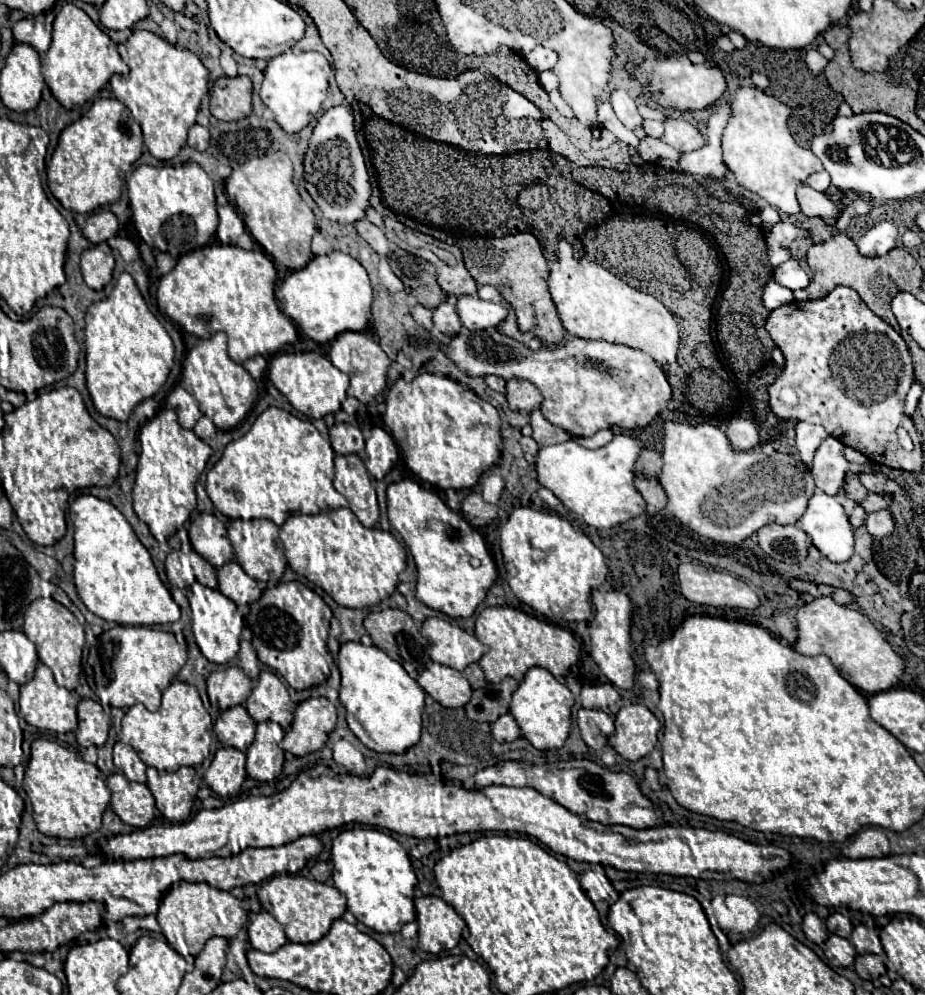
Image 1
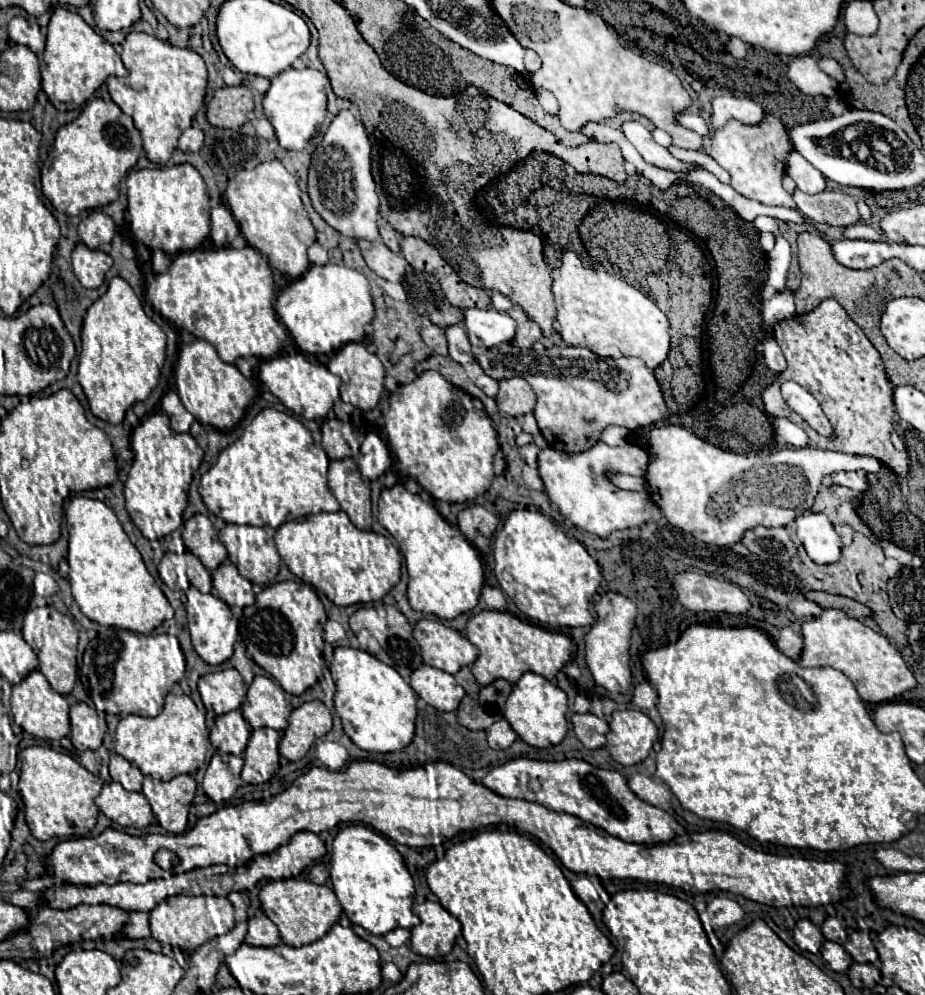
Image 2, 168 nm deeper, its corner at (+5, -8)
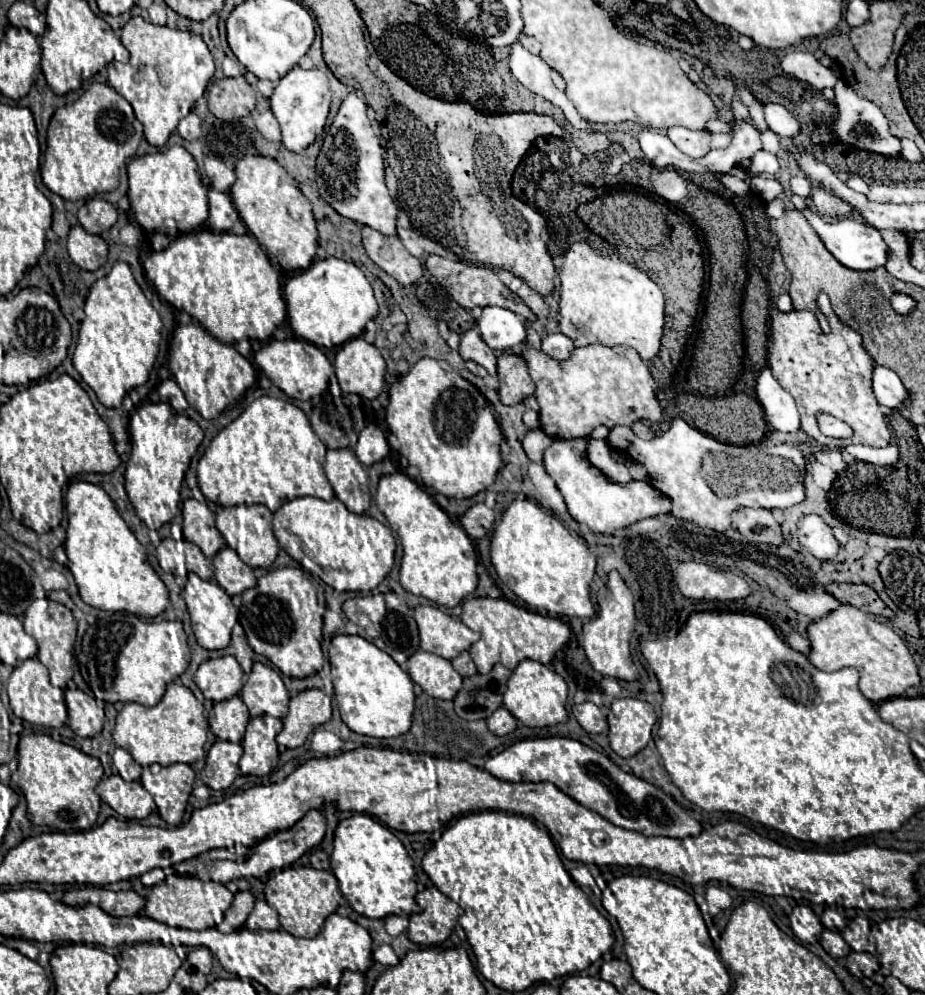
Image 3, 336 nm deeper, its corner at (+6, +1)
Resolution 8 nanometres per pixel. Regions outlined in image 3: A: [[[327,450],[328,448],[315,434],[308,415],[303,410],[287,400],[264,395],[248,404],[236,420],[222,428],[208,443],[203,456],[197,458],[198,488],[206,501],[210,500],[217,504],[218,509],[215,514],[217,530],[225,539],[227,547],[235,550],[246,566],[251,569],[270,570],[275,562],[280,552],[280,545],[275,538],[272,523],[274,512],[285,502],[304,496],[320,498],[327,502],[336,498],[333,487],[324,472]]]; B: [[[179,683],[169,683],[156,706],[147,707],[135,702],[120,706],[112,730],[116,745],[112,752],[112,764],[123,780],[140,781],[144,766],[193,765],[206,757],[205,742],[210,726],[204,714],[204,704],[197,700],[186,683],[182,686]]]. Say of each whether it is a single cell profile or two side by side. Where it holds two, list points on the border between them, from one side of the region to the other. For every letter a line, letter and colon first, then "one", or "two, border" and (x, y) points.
A: two, border (218, 508), (220, 506), (260, 503), (273, 513)
B: two, border (115, 746), (122, 747), (142, 767)

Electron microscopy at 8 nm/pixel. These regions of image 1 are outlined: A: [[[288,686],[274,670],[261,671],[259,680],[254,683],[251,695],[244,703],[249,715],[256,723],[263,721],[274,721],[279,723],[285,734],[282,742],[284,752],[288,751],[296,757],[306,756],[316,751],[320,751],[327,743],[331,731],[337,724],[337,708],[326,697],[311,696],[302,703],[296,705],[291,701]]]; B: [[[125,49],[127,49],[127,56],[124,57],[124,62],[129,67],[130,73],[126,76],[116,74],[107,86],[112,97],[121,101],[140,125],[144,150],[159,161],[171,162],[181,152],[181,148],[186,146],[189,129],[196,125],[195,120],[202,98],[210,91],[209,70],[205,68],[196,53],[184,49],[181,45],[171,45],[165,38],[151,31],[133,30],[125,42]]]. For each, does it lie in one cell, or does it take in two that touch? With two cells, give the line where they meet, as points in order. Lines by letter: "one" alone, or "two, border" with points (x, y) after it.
A: two, border (296, 705), (292, 712), (290, 728), (285, 732)
B: one

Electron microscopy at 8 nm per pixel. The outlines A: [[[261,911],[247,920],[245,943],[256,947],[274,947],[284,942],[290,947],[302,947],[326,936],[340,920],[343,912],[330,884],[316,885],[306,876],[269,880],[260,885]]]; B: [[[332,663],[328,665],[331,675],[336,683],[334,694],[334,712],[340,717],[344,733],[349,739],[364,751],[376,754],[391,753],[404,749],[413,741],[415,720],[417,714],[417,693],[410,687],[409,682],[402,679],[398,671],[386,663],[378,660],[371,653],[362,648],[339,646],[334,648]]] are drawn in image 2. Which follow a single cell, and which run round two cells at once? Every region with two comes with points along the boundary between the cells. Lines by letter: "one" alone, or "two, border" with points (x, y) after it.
A: two, border (261, 911), (277, 928), (281, 941)
B: one

